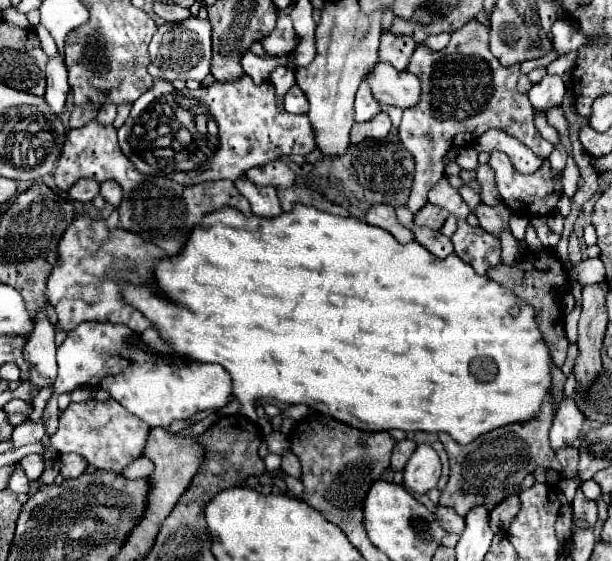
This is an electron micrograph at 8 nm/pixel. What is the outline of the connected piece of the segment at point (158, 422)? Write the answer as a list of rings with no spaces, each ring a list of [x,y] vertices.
[[[82,322],[68,332],[64,344],[58,348],[58,378],[54,382],[56,394],[72,392],[80,386],[94,386],[108,390],[128,412],[142,418],[150,428],[168,426],[174,420],[186,420],[196,412],[220,410],[232,398],[232,380],[220,364],[202,364],[180,358],[180,372],[168,356],[156,356],[128,344],[134,332],[120,324]]]

